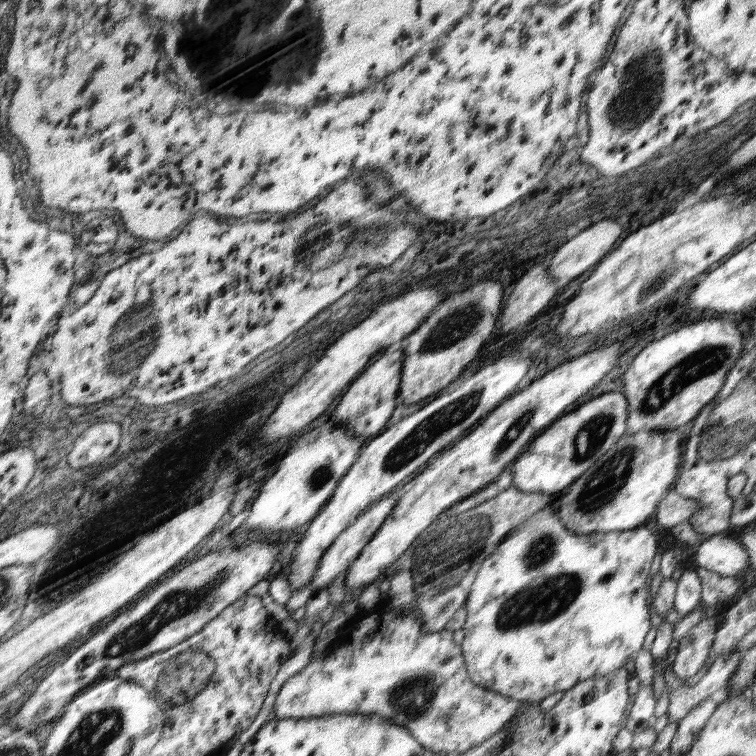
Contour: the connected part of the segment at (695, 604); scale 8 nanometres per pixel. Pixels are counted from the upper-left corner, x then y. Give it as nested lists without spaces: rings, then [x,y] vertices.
[[[694,571],[678,573],[676,581],[677,589],[673,600],[673,610],[680,617],[684,617],[699,608],[702,583],[700,577]]]

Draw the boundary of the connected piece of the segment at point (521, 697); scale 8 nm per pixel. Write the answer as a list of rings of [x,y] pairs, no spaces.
[[[551,503],[508,534],[505,541],[494,550],[494,553],[474,569],[476,576],[467,596],[468,616],[463,626],[465,637],[460,646],[465,654],[470,678],[486,690],[518,701],[540,703],[546,696],[550,696],[554,692],[566,692],[590,676],[606,676],[614,670],[626,667],[626,664],[630,660],[634,660],[636,654],[641,652],[642,642],[650,630],[650,608],[646,604],[646,582],[650,576],[650,572],[648,572],[650,562],[658,550],[658,546],[656,546],[658,542],[654,540],[654,534],[648,528],[638,528],[638,530],[631,529],[612,533],[576,535],[565,528],[565,524],[561,522],[560,516],[557,514],[557,509],[557,505]]]

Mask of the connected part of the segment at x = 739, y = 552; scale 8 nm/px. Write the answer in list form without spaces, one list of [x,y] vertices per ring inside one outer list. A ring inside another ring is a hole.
[[[726,533],[705,538],[696,547],[696,562],[722,576],[744,577],[748,570],[746,548],[731,539]]]

